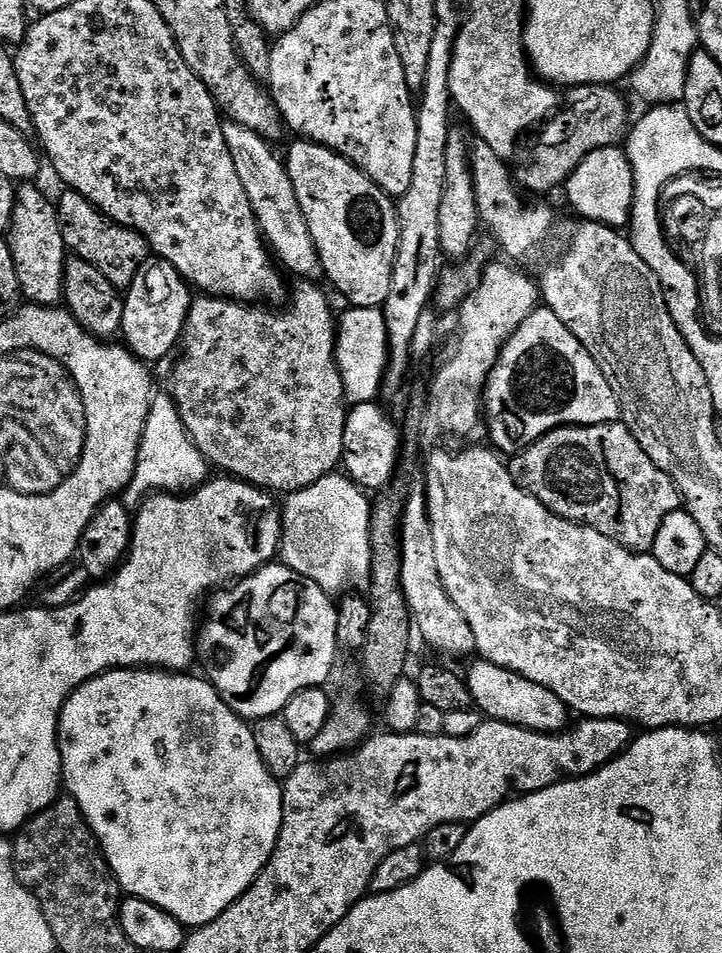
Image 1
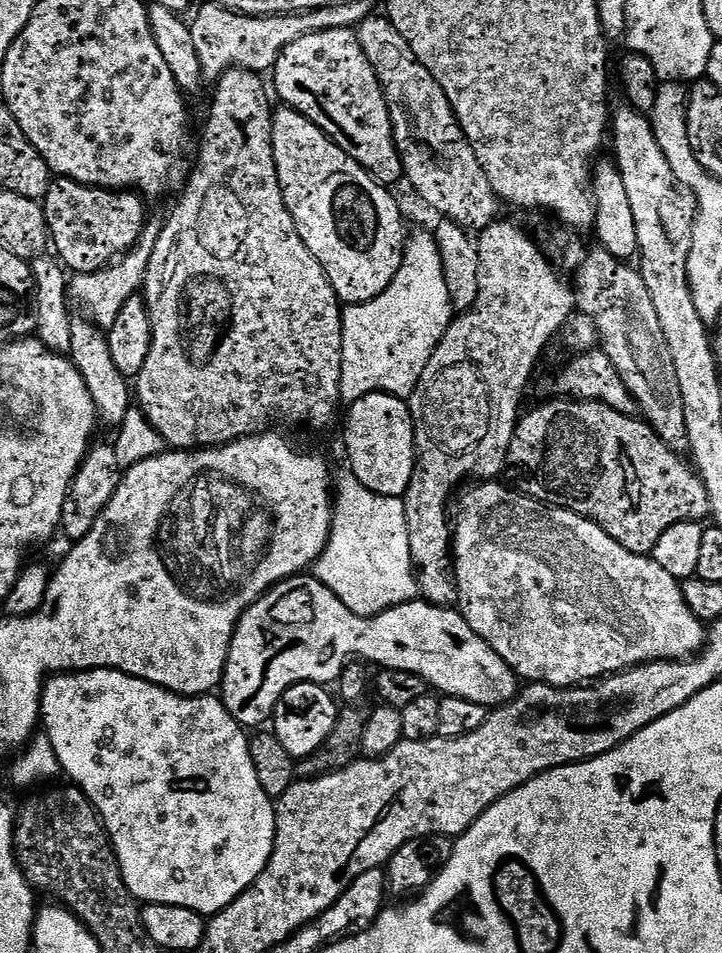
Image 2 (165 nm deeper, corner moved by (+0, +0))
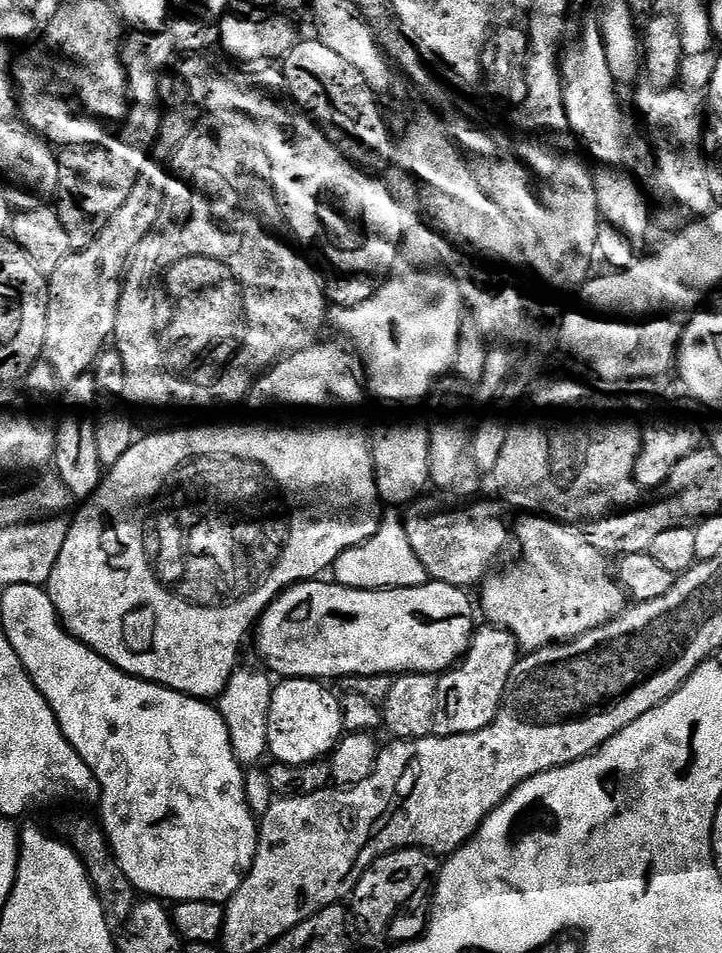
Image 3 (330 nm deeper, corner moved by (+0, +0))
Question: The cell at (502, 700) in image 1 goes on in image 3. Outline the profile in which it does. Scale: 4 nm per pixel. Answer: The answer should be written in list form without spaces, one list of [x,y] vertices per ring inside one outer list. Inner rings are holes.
[[[314,579],[288,588],[265,610],[264,615],[260,617],[258,627],[254,632],[254,640],[256,636],[256,644],[260,647],[260,656],[264,659],[265,665],[263,664],[263,667],[269,673],[275,674],[280,678],[319,680],[321,682],[332,682],[328,680],[336,680],[339,676],[341,678],[350,676],[370,676],[373,678],[388,676],[387,678],[395,678],[401,674],[412,672],[444,674],[449,670],[455,669],[464,659],[468,649],[472,647],[472,638],[474,635],[474,627],[472,628],[472,608],[474,612],[474,604],[473,601],[472,604],[468,601],[469,593],[465,589],[429,582],[423,584],[421,588],[393,588],[382,592],[362,592],[352,588],[343,588],[341,584],[335,582],[329,582],[329,584],[320,583],[324,582]]]

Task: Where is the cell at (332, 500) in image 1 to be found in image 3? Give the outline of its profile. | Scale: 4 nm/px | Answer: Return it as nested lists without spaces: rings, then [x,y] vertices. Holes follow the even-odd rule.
[[[385,515],[374,539],[350,552],[344,552],[334,565],[335,583],[343,588],[362,592],[382,592],[393,588],[421,588],[429,583],[429,576],[406,538],[404,520],[401,517]]]

